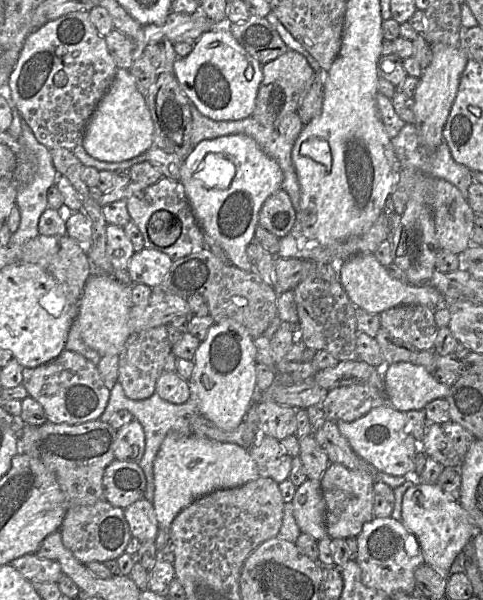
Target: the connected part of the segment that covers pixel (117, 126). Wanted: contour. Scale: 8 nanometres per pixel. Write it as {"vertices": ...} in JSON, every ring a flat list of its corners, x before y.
{"vertices":[[118,69,104,97,90,117,82,143,86,152,104,162,121,162,135,158,149,150,153,144,154,124,135,79,128,69]]}

